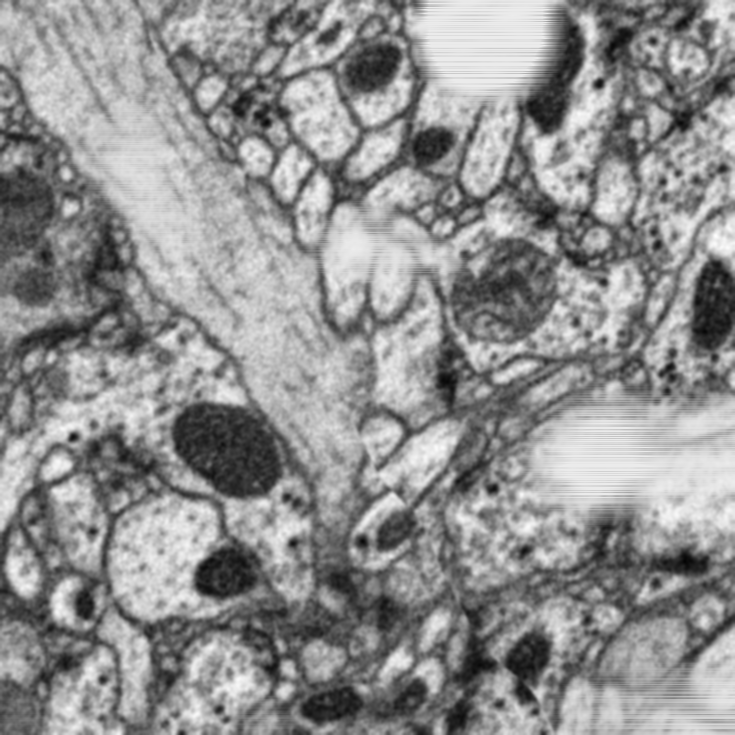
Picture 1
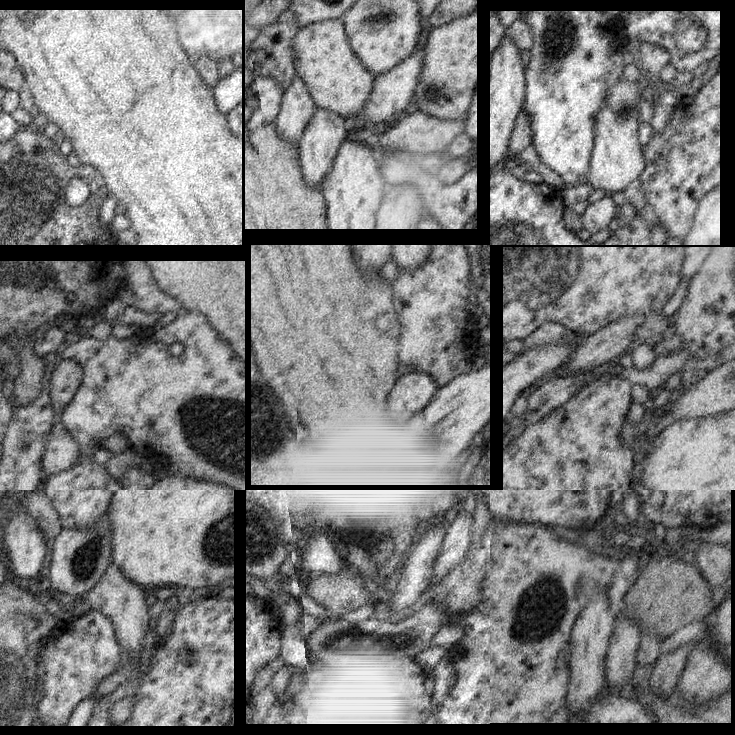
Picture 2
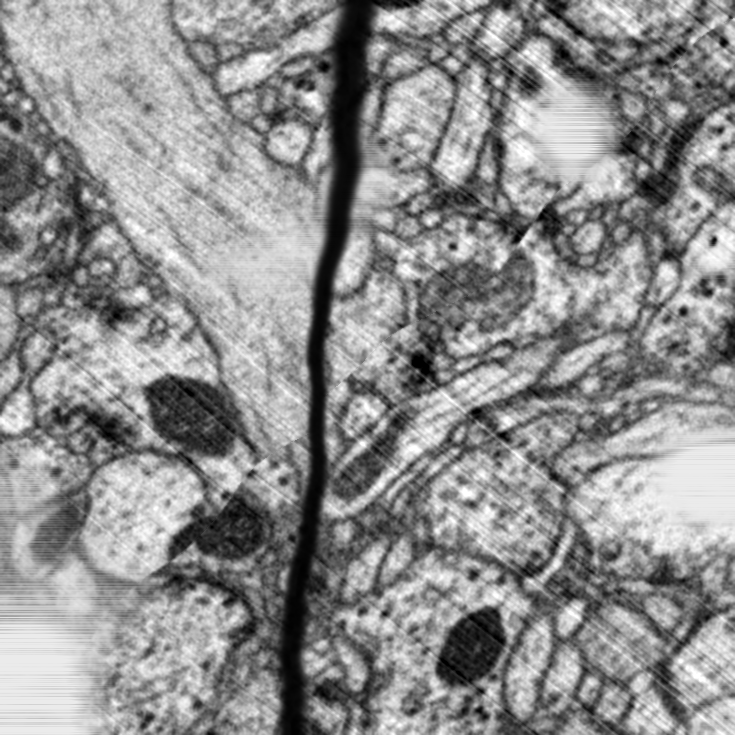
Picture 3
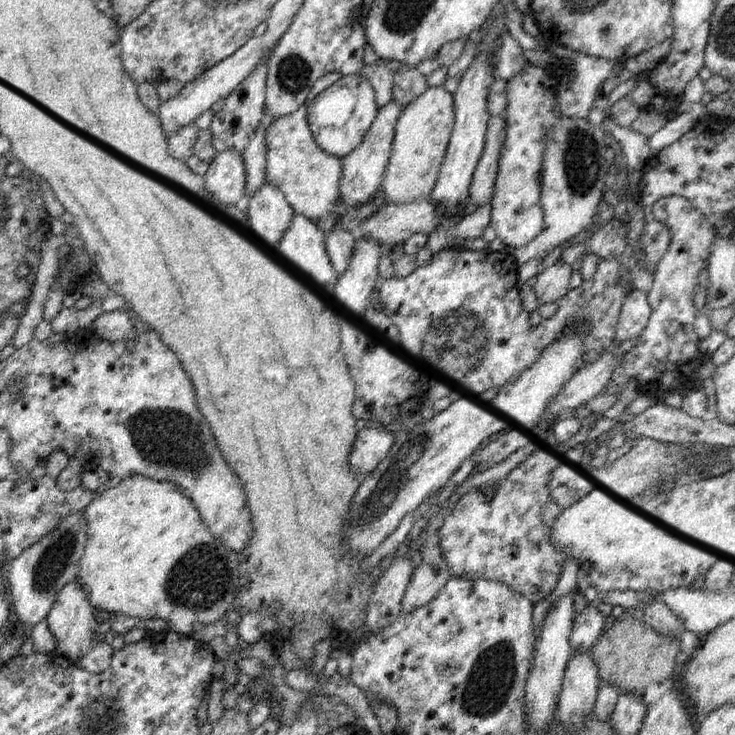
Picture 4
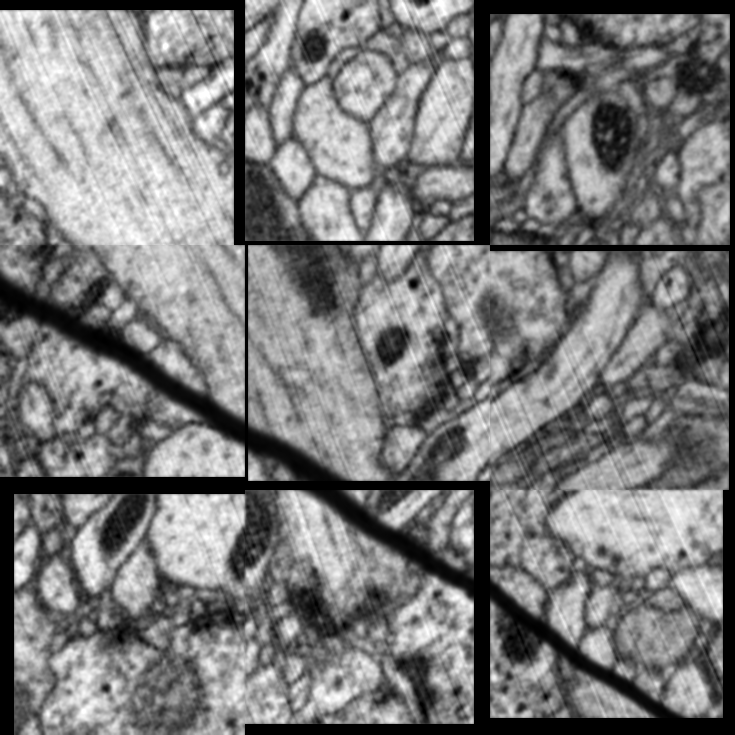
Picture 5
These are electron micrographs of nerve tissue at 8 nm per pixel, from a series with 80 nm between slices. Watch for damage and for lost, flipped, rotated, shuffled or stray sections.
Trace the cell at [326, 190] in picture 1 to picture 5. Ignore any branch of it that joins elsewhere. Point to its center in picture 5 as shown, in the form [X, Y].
[291, 164]

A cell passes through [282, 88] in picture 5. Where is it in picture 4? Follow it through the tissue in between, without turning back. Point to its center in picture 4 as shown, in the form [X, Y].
[255, 156]

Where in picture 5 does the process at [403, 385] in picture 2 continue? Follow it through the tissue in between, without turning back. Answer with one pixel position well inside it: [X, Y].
[403, 445]

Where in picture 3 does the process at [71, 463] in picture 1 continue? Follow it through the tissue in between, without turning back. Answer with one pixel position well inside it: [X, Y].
[15, 419]

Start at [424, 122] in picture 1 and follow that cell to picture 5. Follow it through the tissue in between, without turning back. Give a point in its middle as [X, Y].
[446, 107]

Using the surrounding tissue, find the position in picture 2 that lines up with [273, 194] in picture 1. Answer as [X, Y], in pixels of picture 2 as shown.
[278, 144]

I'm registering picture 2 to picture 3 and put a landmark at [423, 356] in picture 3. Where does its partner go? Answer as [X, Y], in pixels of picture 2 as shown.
[469, 330]

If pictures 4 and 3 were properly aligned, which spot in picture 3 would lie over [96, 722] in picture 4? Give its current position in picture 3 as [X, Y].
[116, 662]

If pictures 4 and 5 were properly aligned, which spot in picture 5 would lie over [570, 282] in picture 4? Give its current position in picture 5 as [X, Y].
[606, 257]

